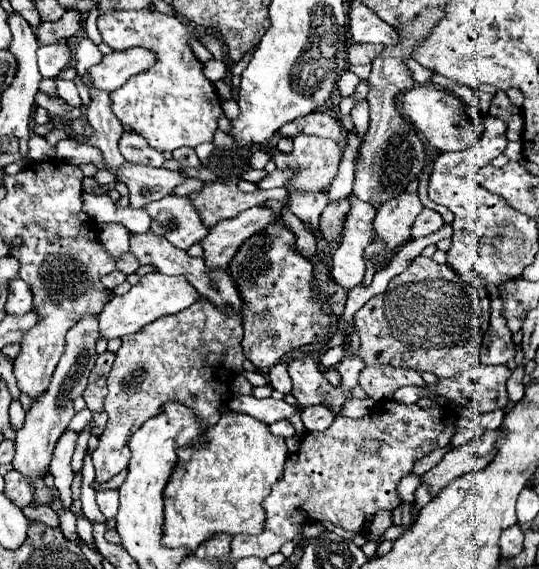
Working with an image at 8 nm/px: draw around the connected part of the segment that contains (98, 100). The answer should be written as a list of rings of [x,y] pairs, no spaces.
[[[89,84],[89,94],[91,94],[91,102],[89,102],[85,114],[87,114],[89,126],[93,128],[93,134],[85,136],[85,138],[77,138],[77,140],[99,148],[99,152],[103,156],[103,164],[109,170],[119,170],[127,162],[121,156],[119,146],[117,146],[119,138],[123,136],[125,130],[123,130],[119,118],[111,110],[109,92],[99,92],[99,88],[91,88],[91,84]]]

